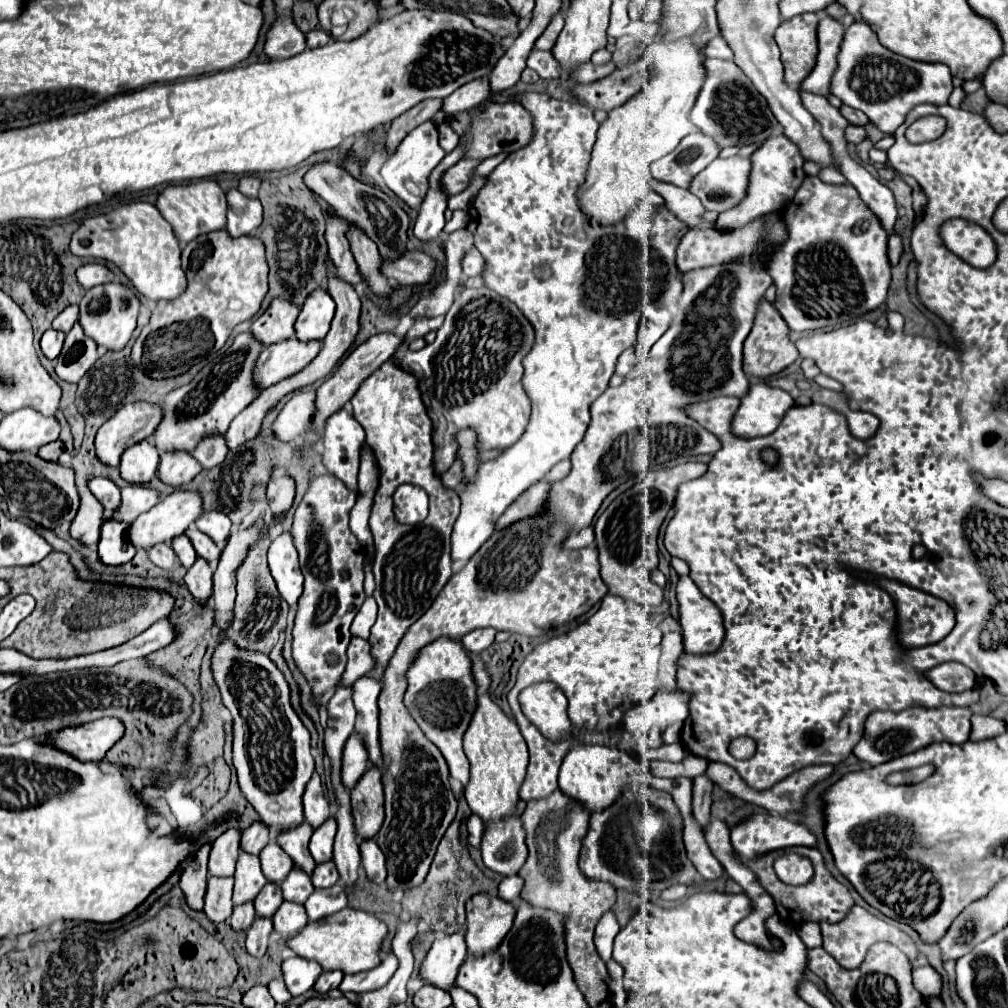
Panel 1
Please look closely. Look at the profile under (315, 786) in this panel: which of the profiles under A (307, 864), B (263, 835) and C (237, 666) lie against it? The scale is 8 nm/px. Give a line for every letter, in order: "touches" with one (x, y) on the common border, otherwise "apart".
A: touches (309, 824)
B: apart
C: touches (302, 796)

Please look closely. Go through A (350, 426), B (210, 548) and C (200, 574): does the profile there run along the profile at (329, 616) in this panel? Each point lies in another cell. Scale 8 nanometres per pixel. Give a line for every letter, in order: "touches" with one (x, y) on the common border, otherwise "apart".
A: touches (340, 481)
B: apart
C: apart

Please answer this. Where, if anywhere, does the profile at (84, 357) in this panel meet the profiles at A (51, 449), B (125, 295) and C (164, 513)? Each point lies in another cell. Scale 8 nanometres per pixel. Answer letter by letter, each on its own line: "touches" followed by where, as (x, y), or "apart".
A: apart
B: touches (87, 335)
C: apart

